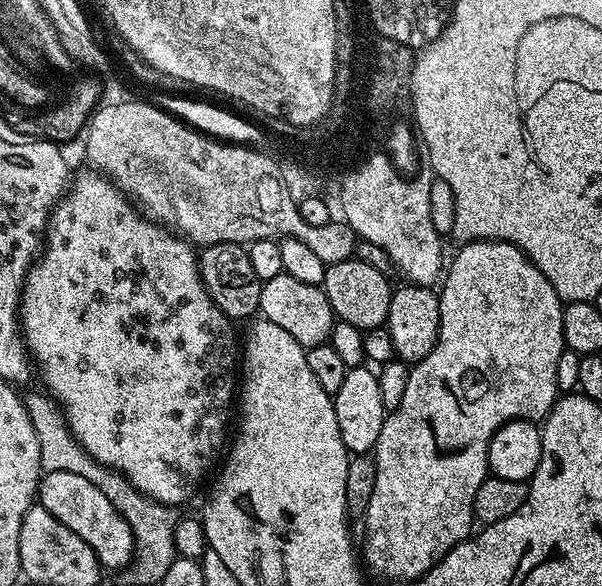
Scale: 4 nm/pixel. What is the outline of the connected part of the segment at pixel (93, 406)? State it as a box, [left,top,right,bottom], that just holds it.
[21,169,239,505]

